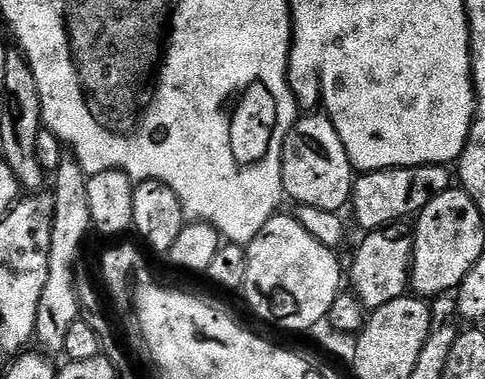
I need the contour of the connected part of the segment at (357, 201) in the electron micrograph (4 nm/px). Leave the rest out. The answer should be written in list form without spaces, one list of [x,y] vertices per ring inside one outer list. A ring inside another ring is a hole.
[[[424,164],[421,168],[384,168],[378,172],[366,172],[358,175],[353,181],[351,209],[353,208],[353,216],[361,230],[385,230],[396,225],[393,223],[404,216],[416,217],[423,210],[423,206],[431,202],[431,198],[443,194],[450,186],[450,169],[440,164]]]

